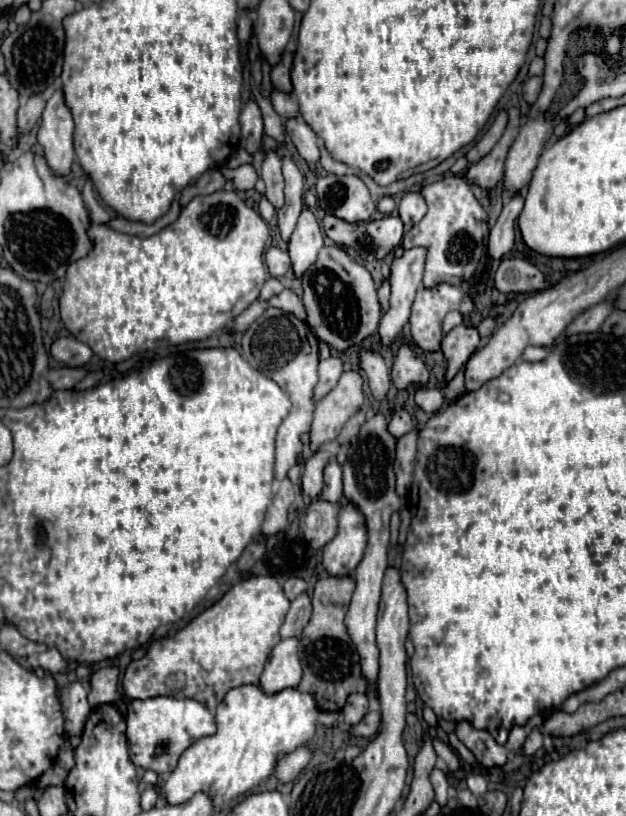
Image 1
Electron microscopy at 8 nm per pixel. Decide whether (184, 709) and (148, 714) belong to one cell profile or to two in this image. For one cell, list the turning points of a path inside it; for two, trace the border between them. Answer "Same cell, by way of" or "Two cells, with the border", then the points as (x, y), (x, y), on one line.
Same cell, by way of (173, 715), (164, 724)

